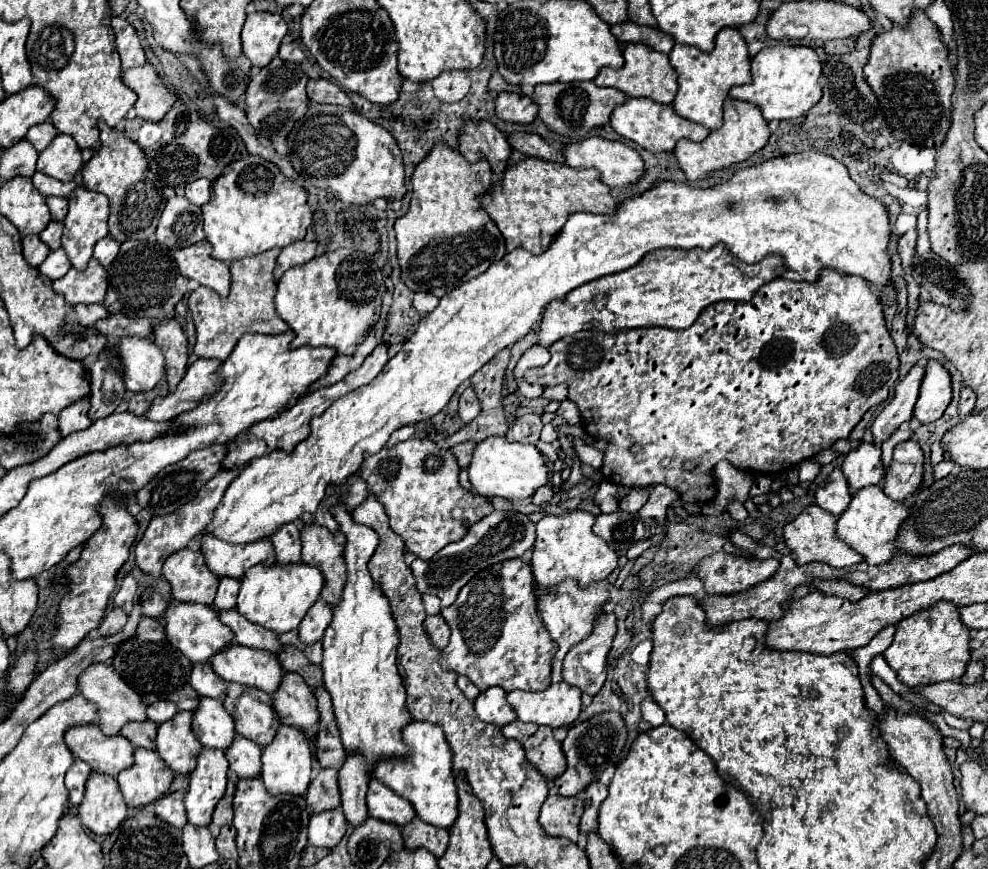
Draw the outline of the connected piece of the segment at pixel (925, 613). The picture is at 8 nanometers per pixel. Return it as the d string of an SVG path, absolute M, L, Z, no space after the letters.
M938 602L932 606L932 610L922 610L916 612L914 616L908 616L906 620L902 620L896 626L896 634L892 644L884 650L884 658L890 664L890 668L896 670L896 676L902 684L906 686L926 686L926 684L934 684L934 682L944 682L944 678L960 678L966 670L966 664L970 660L970 636L968 636L968 628L962 624L958 608L950 602Z

